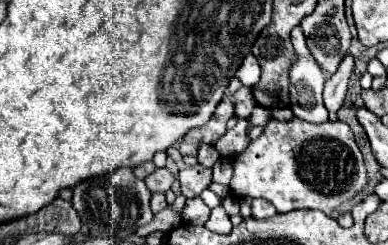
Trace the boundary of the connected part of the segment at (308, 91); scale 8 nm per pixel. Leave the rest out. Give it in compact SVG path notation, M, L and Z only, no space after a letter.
M294 29L294 49L298 61L290 67L290 109L296 117L312 123L328 121L328 111L322 101L322 87L326 75L310 55L302 29Z

